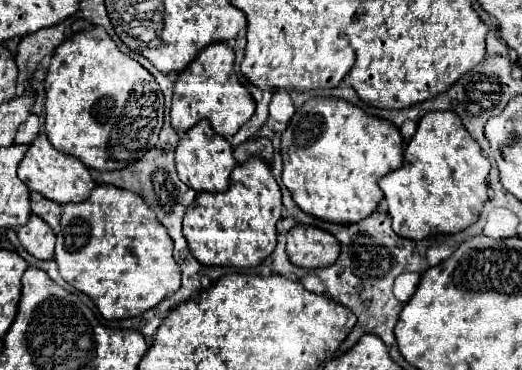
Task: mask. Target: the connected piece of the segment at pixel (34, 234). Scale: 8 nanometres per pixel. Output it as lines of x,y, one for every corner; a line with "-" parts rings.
31,215
27,225
23,225
19,229
19,241
33,257
37,257
37,259
53,259
55,233
37,215

